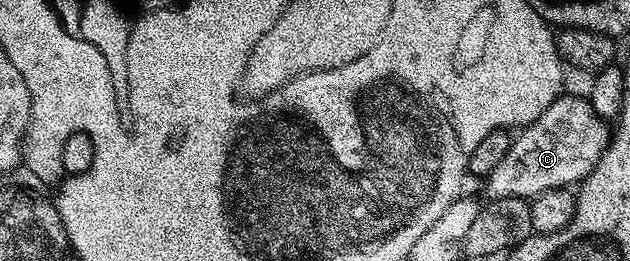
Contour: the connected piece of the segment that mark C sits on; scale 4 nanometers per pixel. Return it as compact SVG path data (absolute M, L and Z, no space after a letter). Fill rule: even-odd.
M566 92L535 122L521 127L517 134L510 143L508 156L504 156L504 160L500 160L500 164L496 164L496 168L492 168L492 172L484 180L487 199L533 200L549 190L561 190L581 183L582 179L594 171L600 156L609 146L612 130L594 111L590 101Z

